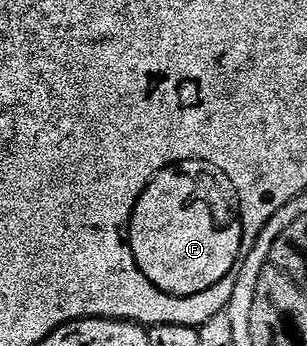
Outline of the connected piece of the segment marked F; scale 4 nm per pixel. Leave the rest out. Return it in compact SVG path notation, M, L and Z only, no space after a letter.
M175 167L165 169L147 184L133 207L127 237L131 240L133 259L137 259L137 267L143 269L146 277L152 278L163 293L188 297L209 291L209 287L228 280L236 272L243 253L243 230L238 224L222 229L215 222L210 203L199 194L198 183L189 174L179 171Z

